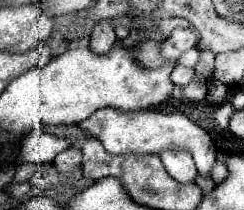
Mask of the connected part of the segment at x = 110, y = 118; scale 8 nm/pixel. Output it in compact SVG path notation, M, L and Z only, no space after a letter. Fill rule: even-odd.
M99 109L89 119L79 123L91 137L97 137L109 153L161 153L167 147L183 147L193 153L195 165L199 173L209 175L213 161L215 161L215 147L209 135L197 127L187 115L183 113L161 113L161 111L137 111L137 113L121 113L115 109Z

